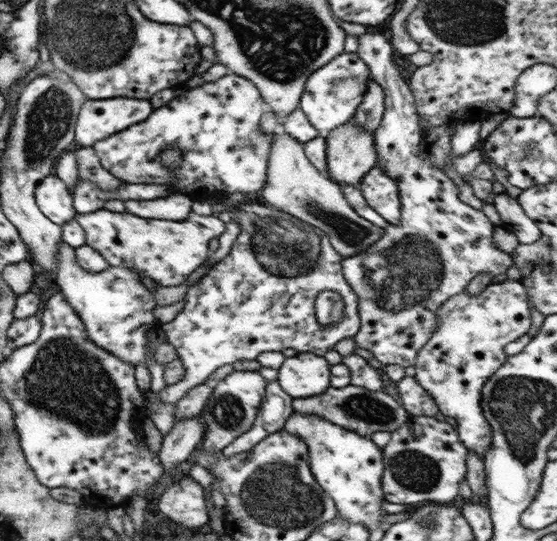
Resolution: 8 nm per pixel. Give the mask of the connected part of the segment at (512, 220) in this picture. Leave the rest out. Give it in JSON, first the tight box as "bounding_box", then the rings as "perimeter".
{"bounding_box":[494,192,540,246],"perimeter":[[[504,192],[495,196],[494,206],[500,214],[500,226],[516,234],[521,245],[529,246],[540,240],[540,228],[525,214],[515,198]]]}

